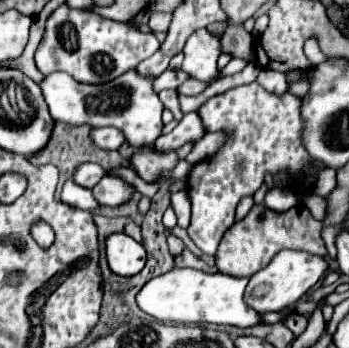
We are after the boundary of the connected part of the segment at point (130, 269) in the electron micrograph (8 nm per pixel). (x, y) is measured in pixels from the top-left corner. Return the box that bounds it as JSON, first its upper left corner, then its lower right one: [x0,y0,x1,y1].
[106,233,146,277]

